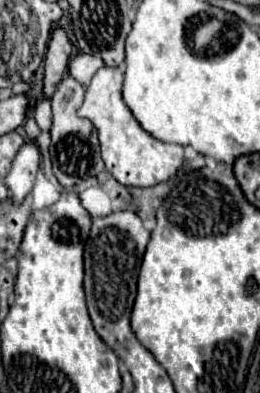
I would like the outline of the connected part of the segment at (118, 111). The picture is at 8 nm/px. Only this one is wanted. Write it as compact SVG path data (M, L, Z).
M104 66L100 68L90 86L86 88L84 104L80 106L78 114L88 118L94 128L98 130L100 146L102 146L102 160L106 170L124 186L156 186L166 182L170 176L178 172L184 162L184 148L180 144L166 144L150 136L140 122L132 116L130 108L122 100L122 80L124 80L124 66Z

